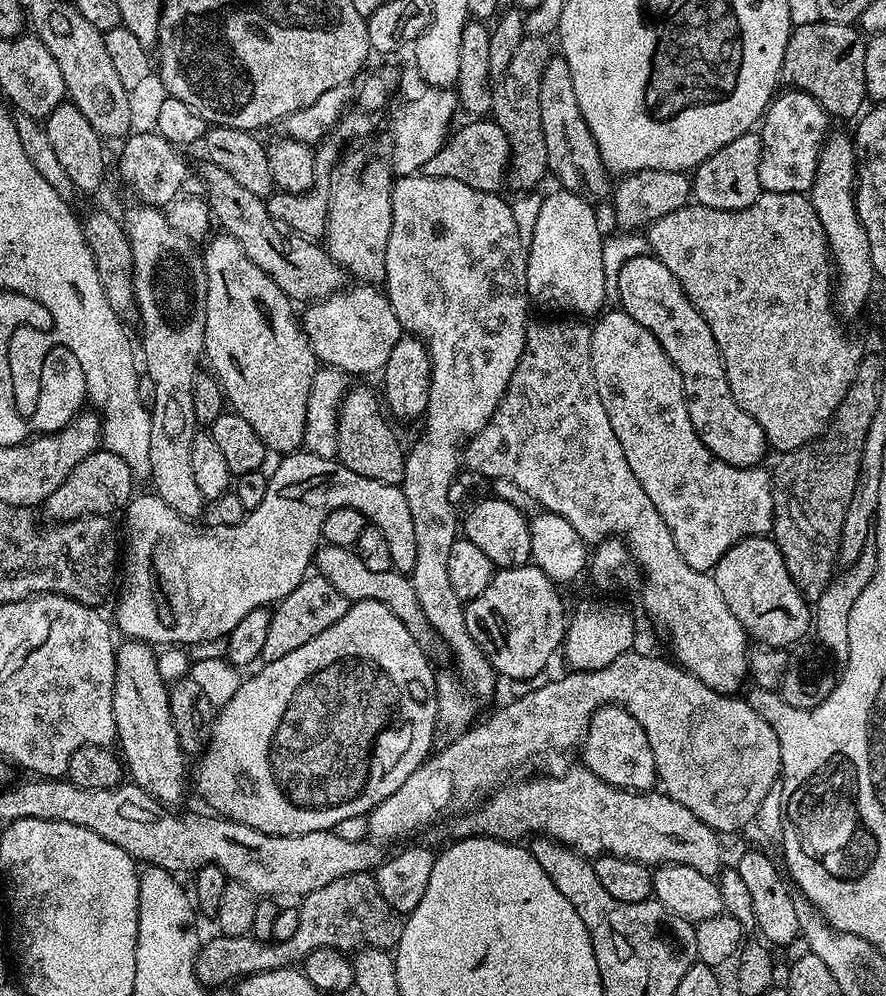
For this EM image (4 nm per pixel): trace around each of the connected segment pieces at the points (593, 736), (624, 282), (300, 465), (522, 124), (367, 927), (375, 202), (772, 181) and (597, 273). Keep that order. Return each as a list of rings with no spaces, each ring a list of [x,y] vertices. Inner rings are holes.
[[[608,705],[608,712],[602,711],[601,708],[598,712],[600,716],[592,716],[592,720],[598,720],[598,724],[591,721],[585,735],[583,765],[616,788],[651,791],[657,785],[659,769],[650,746],[648,732],[642,729],[640,722],[625,708],[612,712],[612,705]],[[590,728],[604,728],[604,736],[599,736],[599,732]]]
[[[652,254],[630,258],[618,276],[616,294],[623,312],[630,314],[638,326],[646,326],[646,330],[658,338],[662,350],[666,350],[670,362],[680,371],[684,392],[688,396],[690,422],[704,445],[728,464],[739,468],[759,465],[763,461],[760,459],[764,456],[764,444],[766,448],[764,427],[733,402],[728,391],[724,357],[712,333],[713,325],[708,324],[692,305],[665,261]]]
[[[297,450],[281,460],[284,461],[277,466],[276,473],[271,473],[262,506],[251,509],[244,521],[235,525],[240,539],[245,591],[254,589],[256,582],[264,582],[264,592],[268,597],[289,596],[309,575],[326,518],[339,508],[358,510],[386,534],[393,565],[412,566],[416,563],[418,538],[414,514],[400,484],[387,484],[378,482],[378,478],[354,474],[354,470],[335,459],[321,458],[307,450]]]
[[[528,36],[514,52],[514,58],[506,61],[508,69],[504,81],[498,84],[494,102],[494,121],[511,140],[510,184],[520,190],[535,189],[536,183],[550,172],[550,144],[545,139],[540,109],[540,87],[553,49],[548,49],[549,41],[542,36]]]
[[[371,871],[346,874],[303,897],[302,904],[304,909],[300,912],[300,926],[289,940],[280,940],[272,945],[257,938],[225,939],[225,970],[232,976],[243,978],[258,972],[273,972],[276,968],[291,968],[319,948],[359,950],[370,947],[392,950],[404,936],[405,921],[401,913],[386,902]]]
[[[368,160],[348,176],[348,181],[331,197],[326,244],[336,263],[352,272],[360,282],[385,279],[388,239],[392,230],[394,172],[380,160]]]
[[[788,90],[788,93],[781,93],[773,99],[758,128],[760,140],[764,143],[760,148],[760,160],[758,159],[760,182],[767,191],[807,193],[811,189],[820,165],[820,149],[824,147],[825,139],[830,132],[828,120],[830,121],[830,113],[827,107],[808,92]]]
[[[572,190],[559,191],[543,199],[531,247],[527,249],[526,291],[535,303],[537,300],[542,307],[549,308],[552,311],[549,313],[571,314],[576,318],[595,317],[605,307],[606,298],[604,240],[600,236],[600,224],[596,221],[595,210],[587,204],[589,201],[583,195]]]

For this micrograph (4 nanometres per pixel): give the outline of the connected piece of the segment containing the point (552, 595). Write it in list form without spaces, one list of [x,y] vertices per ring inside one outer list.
[[[526,563],[520,568],[499,569],[493,575],[490,586],[486,586],[478,598],[467,601],[464,617],[468,629],[501,677],[535,681],[536,675],[551,662],[552,655],[561,651],[565,642],[566,614],[564,616],[564,604],[560,601],[559,591],[561,589],[542,569]]]

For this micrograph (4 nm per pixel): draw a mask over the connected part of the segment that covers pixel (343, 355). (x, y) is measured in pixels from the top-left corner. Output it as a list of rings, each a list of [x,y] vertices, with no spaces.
[[[349,287],[343,294],[309,303],[304,316],[302,312],[302,327],[316,349],[317,359],[327,367],[338,368],[345,374],[379,373],[400,341],[402,325],[387,295],[376,289],[379,287],[356,287],[360,288]]]

